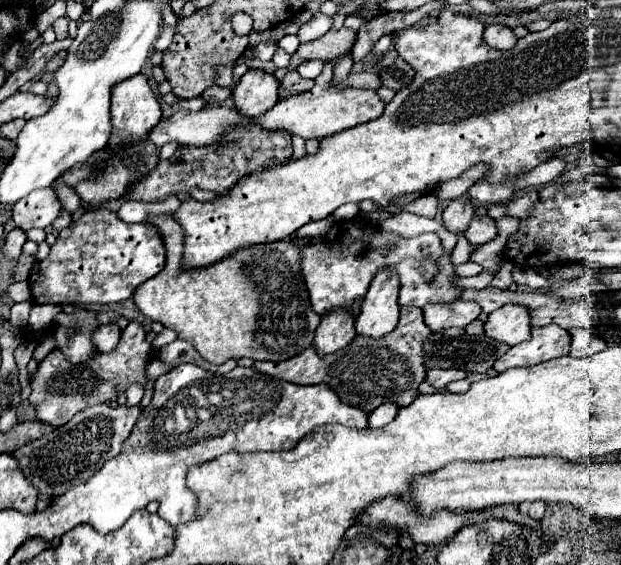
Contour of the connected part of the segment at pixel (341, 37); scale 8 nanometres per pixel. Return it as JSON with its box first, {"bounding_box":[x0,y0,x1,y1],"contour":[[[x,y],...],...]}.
{"bounding_box":[287,29,355,71],"contour":[[[337,29],[337,31],[329,31],[323,37],[319,37],[317,41],[309,41],[299,45],[299,49],[291,55],[291,63],[287,67],[287,71],[297,69],[299,63],[303,61],[311,61],[311,59],[321,59],[321,61],[335,61],[339,55],[343,55],[345,51],[351,49],[351,45],[355,43],[355,33],[351,29]]]}

